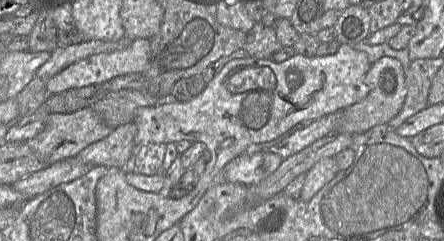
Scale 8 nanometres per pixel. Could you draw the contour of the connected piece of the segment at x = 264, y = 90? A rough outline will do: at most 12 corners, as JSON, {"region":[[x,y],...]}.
{"region":[[335,54],[226,63],[187,102],[138,108],[136,148],[211,154],[205,186],[253,146],[366,97]]}

